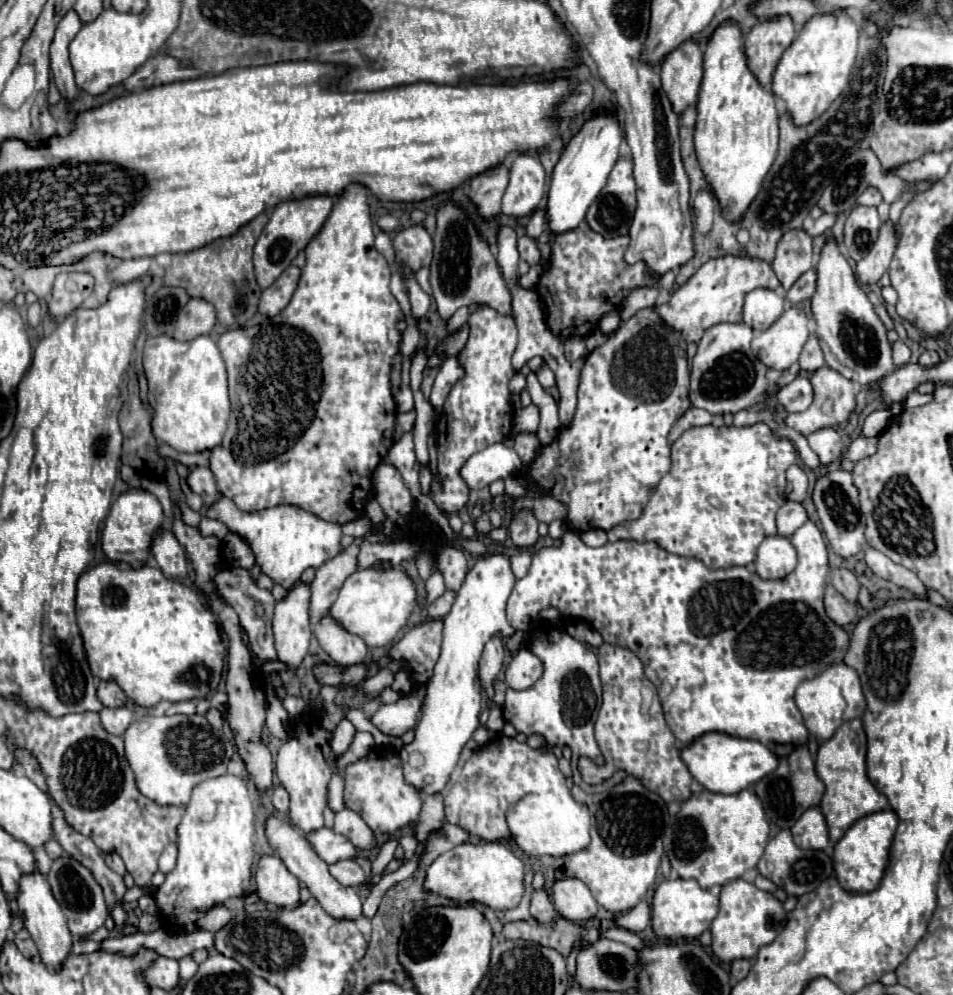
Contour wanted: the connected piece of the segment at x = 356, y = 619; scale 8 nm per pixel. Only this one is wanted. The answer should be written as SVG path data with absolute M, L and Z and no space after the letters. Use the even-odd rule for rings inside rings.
M365 568L351 574L337 602L331 606L331 614L339 620L349 632L359 634L369 648L387 646L399 634L399 630L407 624L413 608L417 606L417 584L415 580L401 568Z

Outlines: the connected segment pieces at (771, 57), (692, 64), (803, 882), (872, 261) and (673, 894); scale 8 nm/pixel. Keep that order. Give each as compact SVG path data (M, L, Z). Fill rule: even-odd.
M789 16L757 22L745 36L745 56L757 82L769 90L781 54L791 46L797 28Z
M693 40L683 42L675 52L671 52L663 60L663 64L661 64L661 84L663 84L663 90L665 90L667 98L671 100L671 106L673 106L675 114L681 116L689 106L697 104L701 78L703 78L703 52L701 52L699 44L693 42Z
M781 830L777 836L773 836L767 846L765 846L765 854L759 860L757 870L773 880L779 888L783 888L787 894L791 896L803 896L811 890L815 890L825 878L833 876L833 860L825 850L803 850L797 848L791 836L791 830Z
M891 220L883 222L879 228L879 238L873 244L871 252L857 262L857 278L861 284L877 284L879 278L887 272L891 256L897 246L897 230Z
M669 878L661 882L655 890L653 904L651 904L651 926L655 936L667 940L679 938L699 938L713 922L719 912L719 898L713 896L709 890L701 888L697 880L683 880L683 878Z

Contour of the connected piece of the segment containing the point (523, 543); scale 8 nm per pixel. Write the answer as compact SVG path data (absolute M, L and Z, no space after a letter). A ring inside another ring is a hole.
M519 512L509 525L509 536L517 548L531 548L539 534L537 534L537 520L529 512Z

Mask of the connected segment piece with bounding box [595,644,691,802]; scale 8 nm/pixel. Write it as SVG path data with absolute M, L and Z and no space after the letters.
M603 644L597 650L597 658L601 666L603 702L595 722L595 740L605 756L605 768L611 774L625 770L665 802L687 800L691 796L691 774L679 756L679 742L663 718L657 690L643 676L641 660L631 650L611 644Z

